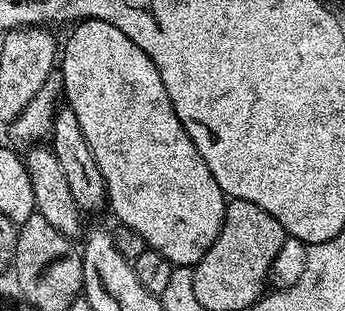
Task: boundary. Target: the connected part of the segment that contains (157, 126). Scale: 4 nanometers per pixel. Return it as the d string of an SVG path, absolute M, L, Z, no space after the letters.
M81 20L73 28L76 29L69 34L68 41L65 44L63 41L62 59L58 64L58 69L64 76L63 99L66 101L67 107L74 110L74 115L78 118L78 126L82 126L82 134L86 134L86 142L90 142L94 162L98 162L98 170L102 170L102 178L108 187L110 212L117 216L116 220L121 225L141 234L147 247L151 251L162 254L173 266L196 265L202 258L202 254L206 254L206 250L210 250L214 238L218 238L218 230L224 221L224 205L226 203L224 192L218 186L214 174L210 174L210 166L206 166L206 158L202 158L202 154L198 154L198 146L194 146L194 142L190 138L190 134L186 134L182 122L178 122L178 114L174 114L170 94L166 94L166 86L162 86L162 74L158 74L154 62L150 62L150 58L145 52L138 50L138 46L134 46L134 42L130 42L130 38L126 38L126 34L122 34L122 30L118 30L118 26L110 26L110 22Z

